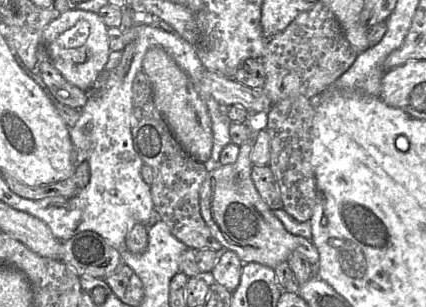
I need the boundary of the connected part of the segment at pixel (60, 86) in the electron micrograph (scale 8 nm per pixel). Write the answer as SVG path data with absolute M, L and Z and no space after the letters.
M38 61L38 73L51 93L63 104L82 109L88 100L88 93L68 82L49 61Z

